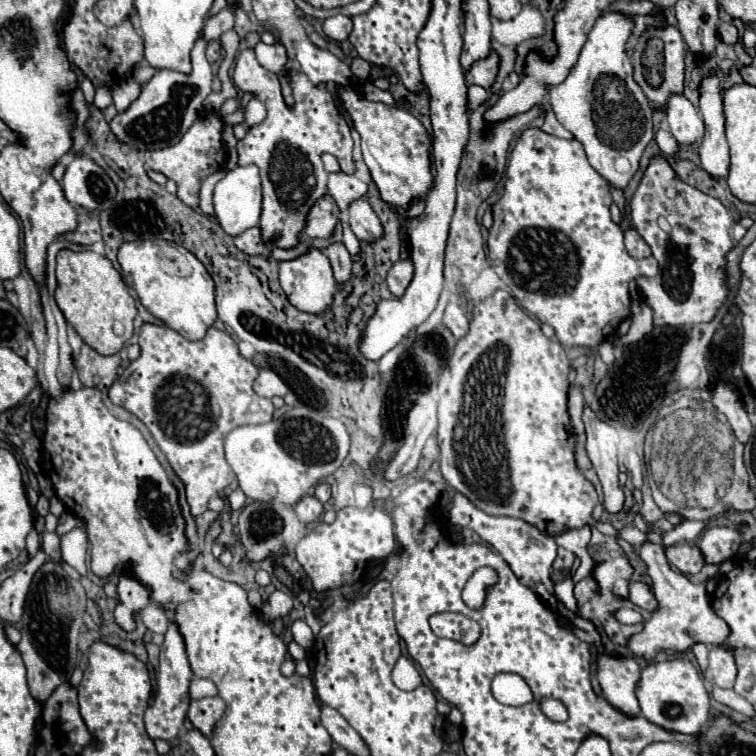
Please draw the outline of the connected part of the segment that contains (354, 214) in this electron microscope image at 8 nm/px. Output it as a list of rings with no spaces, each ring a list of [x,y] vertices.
[[[360,197],[348,205],[348,223],[360,241],[370,243],[382,237],[382,225],[366,197]]]

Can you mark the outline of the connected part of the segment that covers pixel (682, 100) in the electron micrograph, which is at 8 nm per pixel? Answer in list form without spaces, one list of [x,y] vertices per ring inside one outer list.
[[[672,95],[666,103],[666,117],[670,131],[680,145],[694,145],[704,137],[704,121],[698,109],[684,97]]]

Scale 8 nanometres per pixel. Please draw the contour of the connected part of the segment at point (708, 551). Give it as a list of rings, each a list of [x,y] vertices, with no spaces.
[[[714,525],[714,527],[708,527],[700,537],[698,549],[702,551],[702,557],[706,563],[720,565],[736,555],[738,545],[740,545],[740,535],[736,529]]]

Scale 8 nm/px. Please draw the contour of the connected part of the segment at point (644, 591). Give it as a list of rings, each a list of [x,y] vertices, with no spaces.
[[[632,583],[628,599],[634,605],[638,605],[640,609],[646,609],[646,611],[654,611],[656,609],[656,597],[654,597],[654,593],[646,585],[640,585],[640,589],[638,589],[638,583]]]

